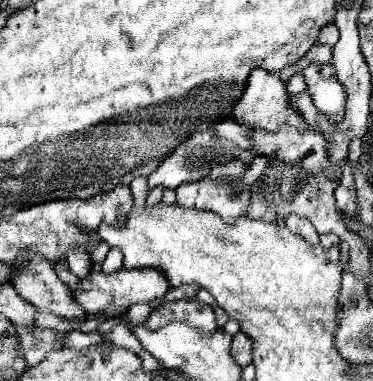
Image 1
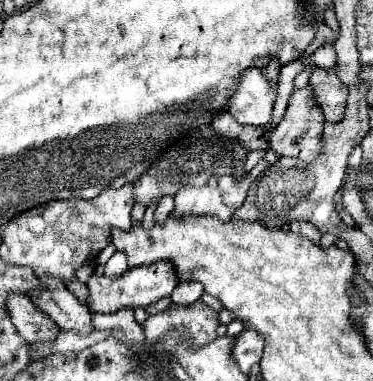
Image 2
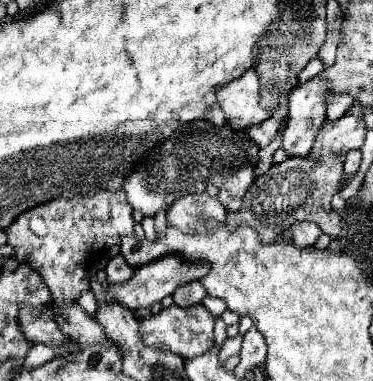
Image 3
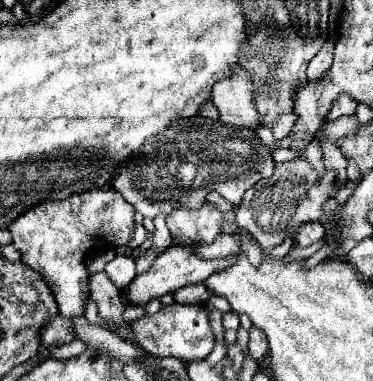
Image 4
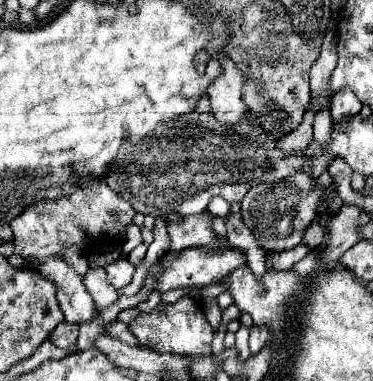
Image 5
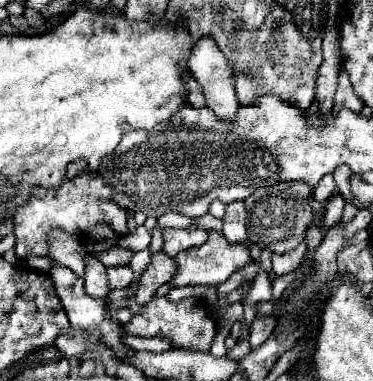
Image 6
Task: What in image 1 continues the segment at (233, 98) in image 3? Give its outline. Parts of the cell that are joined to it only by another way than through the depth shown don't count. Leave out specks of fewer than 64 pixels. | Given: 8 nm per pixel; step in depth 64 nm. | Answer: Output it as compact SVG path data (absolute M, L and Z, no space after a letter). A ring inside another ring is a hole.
M252 70L252 76L248 76L248 88L244 92L244 98L240 98L236 102L234 116L236 116L236 122L240 122L240 124L256 126L256 128L262 128L262 130L268 130L268 132L278 132L278 128L284 126L284 124L298 128L300 132L308 130L308 124L306 124L304 116L292 108L292 104L288 100L286 86L280 80L280 76L272 74L272 72L264 72L264 70ZM270 86L274 88L272 96L266 94Z

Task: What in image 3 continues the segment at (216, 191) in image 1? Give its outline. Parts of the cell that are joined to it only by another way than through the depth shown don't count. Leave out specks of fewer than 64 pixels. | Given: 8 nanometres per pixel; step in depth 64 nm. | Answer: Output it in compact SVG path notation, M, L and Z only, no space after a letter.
M208 192L184 194L168 208L168 224L184 232L194 232L196 224L206 220L226 222L226 214L228 210L220 204L218 196L210 196Z

